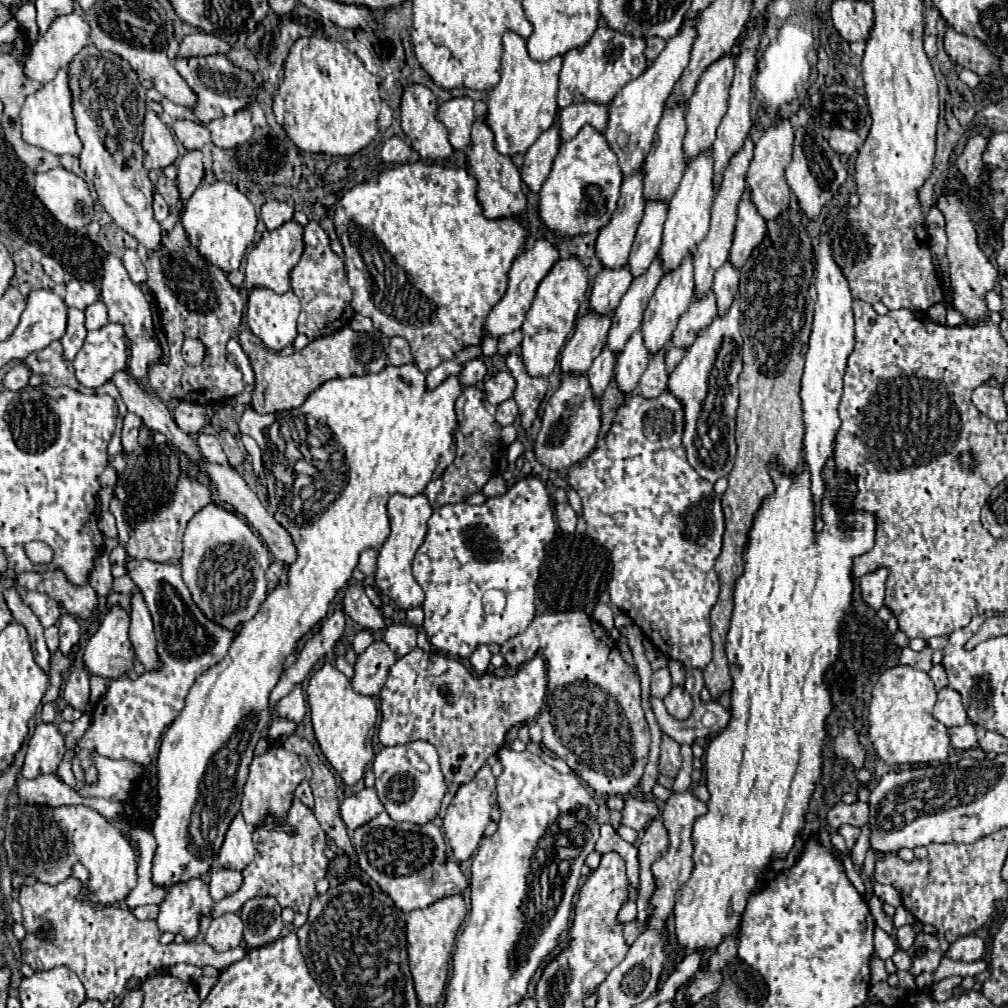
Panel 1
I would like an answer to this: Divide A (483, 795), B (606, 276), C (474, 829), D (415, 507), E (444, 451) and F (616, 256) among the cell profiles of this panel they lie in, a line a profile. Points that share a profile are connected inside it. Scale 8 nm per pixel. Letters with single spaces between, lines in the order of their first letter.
A C
B
D
E
F

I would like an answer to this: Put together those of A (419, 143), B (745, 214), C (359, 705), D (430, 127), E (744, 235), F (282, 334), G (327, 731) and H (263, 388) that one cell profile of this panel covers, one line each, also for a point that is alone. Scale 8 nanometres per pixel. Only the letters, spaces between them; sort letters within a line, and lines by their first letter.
A D
B E
C G
F
H

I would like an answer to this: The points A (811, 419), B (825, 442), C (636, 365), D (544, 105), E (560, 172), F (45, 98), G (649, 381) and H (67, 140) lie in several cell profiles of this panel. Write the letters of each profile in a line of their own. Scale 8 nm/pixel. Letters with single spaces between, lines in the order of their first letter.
A B
C
D
E
F H
G

